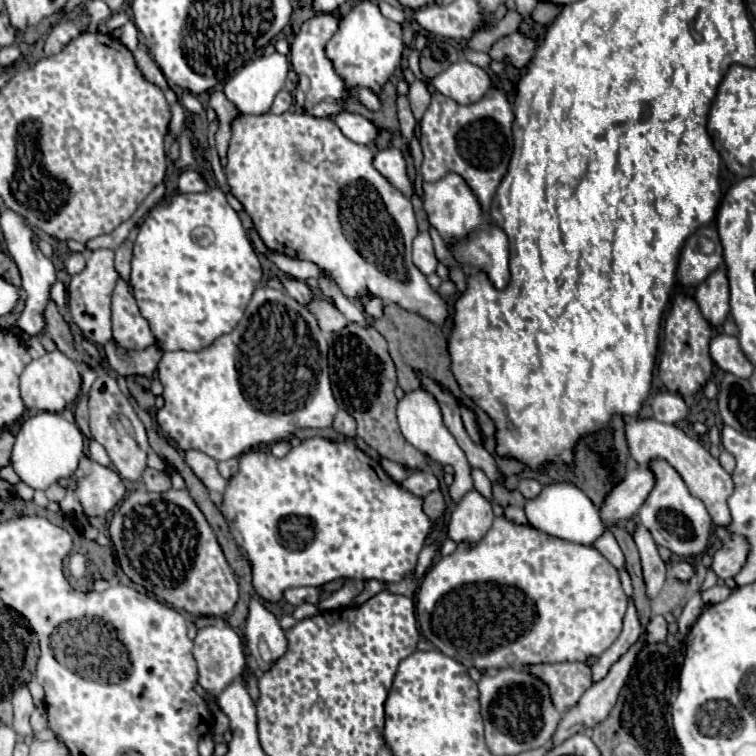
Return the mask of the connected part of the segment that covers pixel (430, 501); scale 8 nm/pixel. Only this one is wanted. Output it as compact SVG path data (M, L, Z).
M436 490L436 492L432 492L432 494L428 494L428 496L424 498L424 510L426 510L426 514L428 514L432 520L436 520L438 516L442 516L444 508L446 508L446 504L444 504L442 492Z

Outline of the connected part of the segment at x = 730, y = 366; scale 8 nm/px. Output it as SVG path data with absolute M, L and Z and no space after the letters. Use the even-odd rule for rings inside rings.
M716 334L710 340L710 356L718 364L718 368L736 374L738 378L750 378L754 372L754 366L742 354L736 336Z

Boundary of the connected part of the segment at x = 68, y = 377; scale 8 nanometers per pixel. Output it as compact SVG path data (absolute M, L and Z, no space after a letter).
M60 350L54 352L46 352L44 356L32 360L22 376L20 376L20 394L22 394L22 402L28 410L44 410L44 412L62 412L68 404L72 404L80 392L82 386L82 378L78 372L78 366Z

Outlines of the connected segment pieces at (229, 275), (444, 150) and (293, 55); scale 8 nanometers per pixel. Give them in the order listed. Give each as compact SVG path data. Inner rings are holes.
M208 188L198 194L176 194L156 204L144 218L134 242L130 284L140 314L148 320L156 344L166 350L202 350L218 336L236 328L262 278L262 268L252 242L242 226L238 212L228 204L220 188ZM200 226L214 232L214 240Z
M490 88L482 100L462 106L452 98L436 92L428 110L422 116L420 144L424 152L422 176L426 182L436 182L448 172L458 172L478 196L484 214L490 210L492 196L508 170L512 156L512 122L514 112L506 94Z
M332 12L316 14L302 24L300 32L296 34L294 42L290 44L290 64L292 64L294 72L298 74L298 86L294 92L296 104L300 108L304 108L304 112L308 112L310 116L316 116L316 118L332 118L332 116L344 112L342 106L348 98L356 98L360 104L364 104L372 112L380 108L380 100L374 90L368 90L366 86L348 88L346 82L340 78L340 74L336 74L332 60L326 56L324 48L326 48L328 40L336 34L338 26L340 26L338 14L332 14Z

